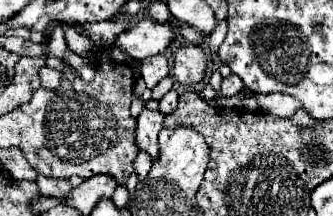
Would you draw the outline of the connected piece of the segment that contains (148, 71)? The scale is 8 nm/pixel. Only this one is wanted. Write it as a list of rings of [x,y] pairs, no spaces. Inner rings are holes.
[[[151,56],[141,62],[141,76],[147,88],[155,88],[165,76],[169,76],[169,62],[165,56]]]

